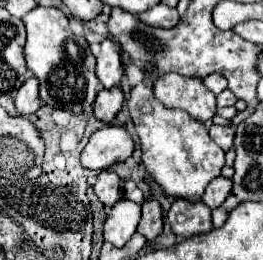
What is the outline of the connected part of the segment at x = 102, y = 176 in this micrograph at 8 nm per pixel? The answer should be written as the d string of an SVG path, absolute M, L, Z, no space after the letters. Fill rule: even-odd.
M101 171L99 175L97 175L97 183L93 185L93 189L95 189L95 195L99 197L99 201L103 203L103 205L107 205L107 207L113 207L121 197L123 197L123 193L121 193L121 179L119 179L119 175L117 173L113 173L113 171Z

